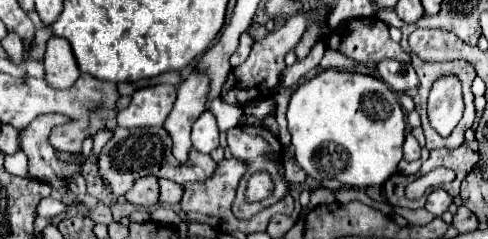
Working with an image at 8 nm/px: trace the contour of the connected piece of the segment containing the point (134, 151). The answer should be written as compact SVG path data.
M154 126L154 128L116 128L114 136L108 140L104 146L100 158L98 158L98 168L100 176L104 180L104 186L108 186L116 196L122 196L126 190L134 186L138 178L144 176L156 176L156 178L166 178L178 184L184 182L202 182L204 178L212 176L212 170L216 168L216 162L210 158L210 154L202 154L198 150L190 150L188 162L182 164L174 158L172 154L172 138L166 132L164 126Z

